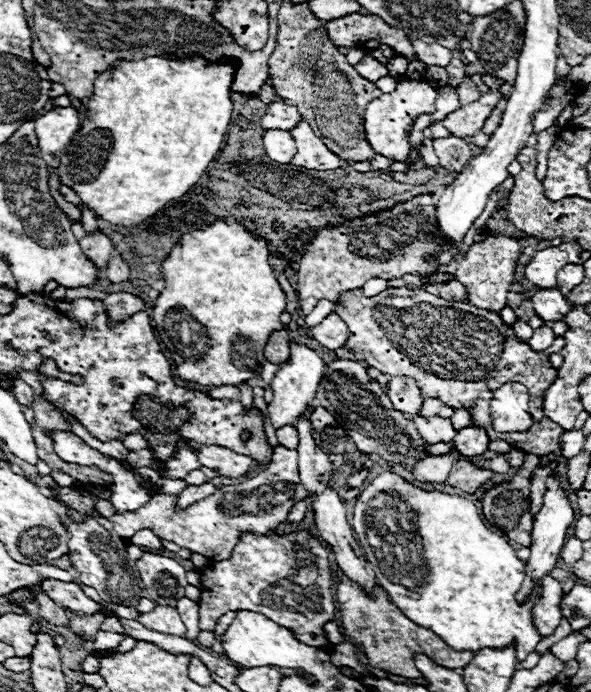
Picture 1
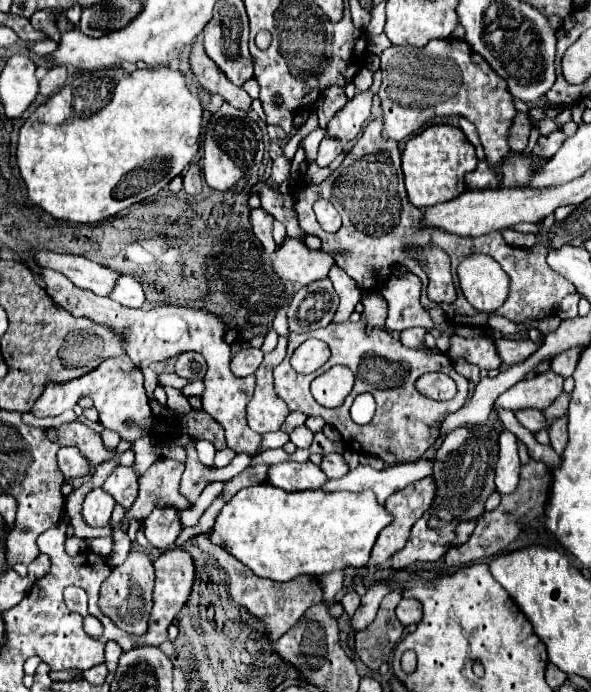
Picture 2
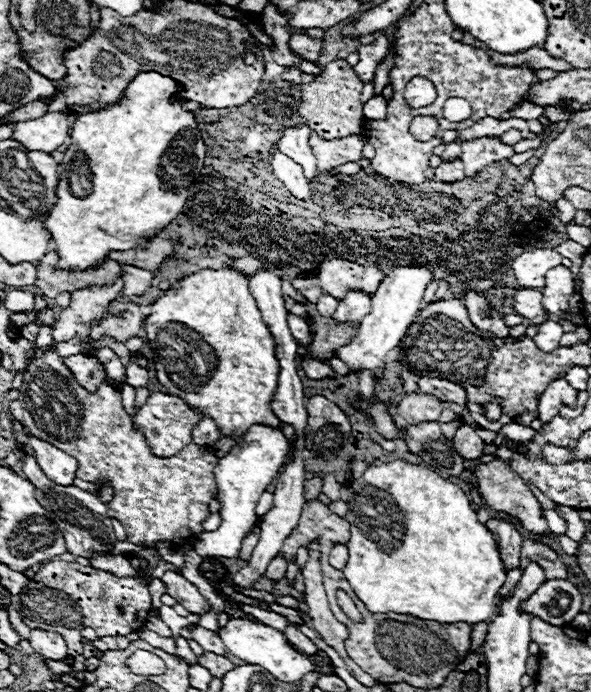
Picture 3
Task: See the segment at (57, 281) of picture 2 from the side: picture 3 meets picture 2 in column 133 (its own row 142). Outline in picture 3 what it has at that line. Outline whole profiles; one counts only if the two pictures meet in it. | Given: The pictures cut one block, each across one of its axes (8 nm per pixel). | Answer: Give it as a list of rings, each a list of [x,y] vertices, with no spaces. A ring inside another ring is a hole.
[[[314,132],[310,134],[310,146],[316,158],[318,172],[326,172],[346,162],[358,162],[362,158],[362,148],[364,148],[358,136],[348,136],[340,140],[324,140],[316,136]]]

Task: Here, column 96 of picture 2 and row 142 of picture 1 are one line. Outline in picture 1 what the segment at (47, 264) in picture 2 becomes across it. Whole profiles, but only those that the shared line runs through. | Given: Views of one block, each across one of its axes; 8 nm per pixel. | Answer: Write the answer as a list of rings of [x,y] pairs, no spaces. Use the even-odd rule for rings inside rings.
[[[266,130],[264,132],[264,150],[274,162],[290,164],[296,154],[296,142],[290,136],[290,132]]]

